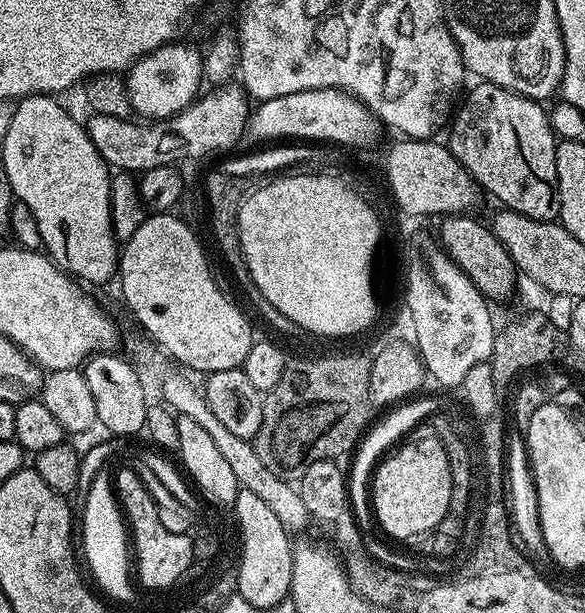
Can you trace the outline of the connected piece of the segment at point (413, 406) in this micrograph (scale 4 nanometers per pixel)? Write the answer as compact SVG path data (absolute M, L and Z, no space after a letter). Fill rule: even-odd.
M423 395L411 398L405 403L393 406L385 415L384 419L374 424L363 434L362 440L355 448L359 453L360 459L351 458L347 474L347 489L350 497L350 511L356 519L360 530L369 529L373 524L374 516L370 504L370 484L374 470L377 468L379 461L394 447L397 446L412 429L416 428L429 420L430 417L437 414L440 410L440 401L436 397L422 397ZM369 524L369 525L368 525Z

